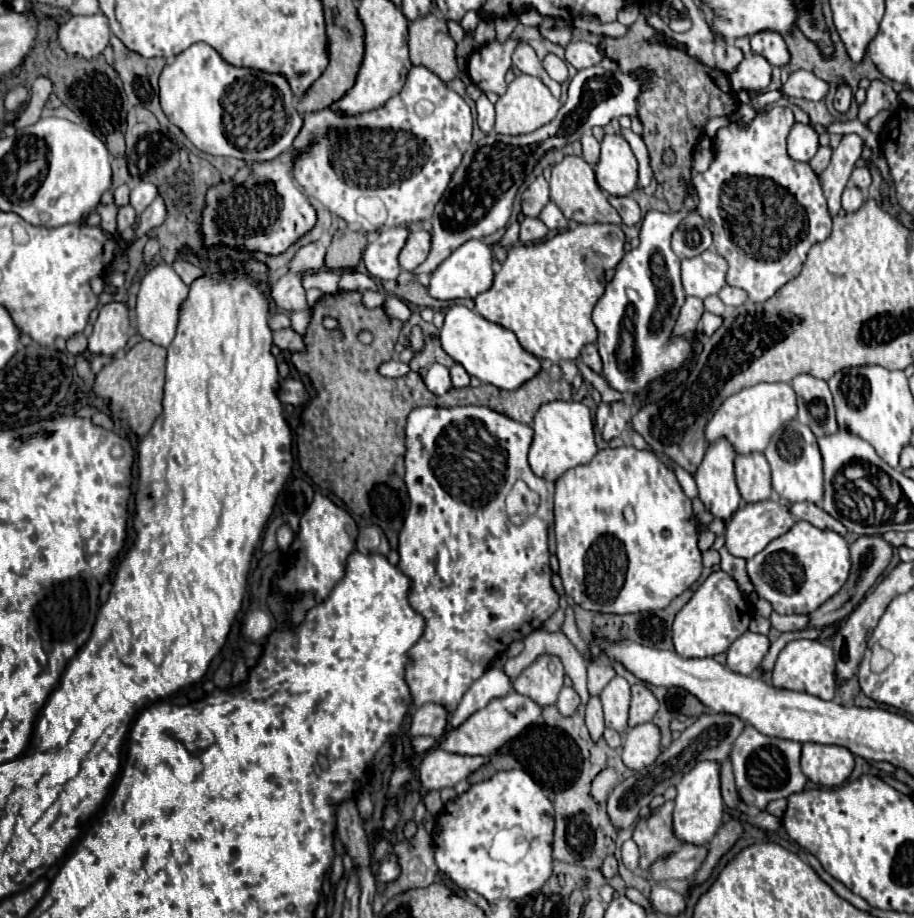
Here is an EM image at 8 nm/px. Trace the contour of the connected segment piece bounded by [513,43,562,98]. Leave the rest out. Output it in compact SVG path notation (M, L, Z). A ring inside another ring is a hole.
M519 43L515 53L513 53L513 65L521 71L521 73L527 73L527 75L535 75L539 77L545 85L549 88L551 93L560 98L562 94L561 85L552 80L546 71L541 67L539 59L537 59L537 53L533 51L533 47L529 43Z

